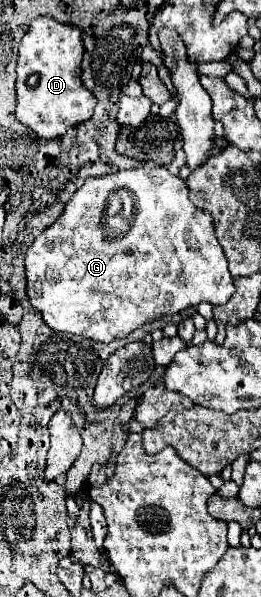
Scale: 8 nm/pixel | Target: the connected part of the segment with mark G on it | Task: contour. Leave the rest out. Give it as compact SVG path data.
M141 165L137 168L112 173L112 175L86 179L84 185L66 203L66 209L60 215L60 219L52 227L48 227L40 237L36 237L36 241L26 251L24 263L26 263L26 279L28 279L28 297L30 297L32 307L42 313L42 317L50 325L50 329L60 331L60 333L66 331L66 333L90 337L90 339L102 341L102 343L110 343L118 337L126 337L130 331L138 329L146 321L154 321L164 315L174 315L186 307L196 307L202 301L208 301L212 305L224 305L234 295L236 285L228 271L228 261L226 261L224 251L214 235L214 225L212 225L210 213L192 205L188 193L190 191L186 187L186 181L180 177L172 177L163 166L149 168Z

